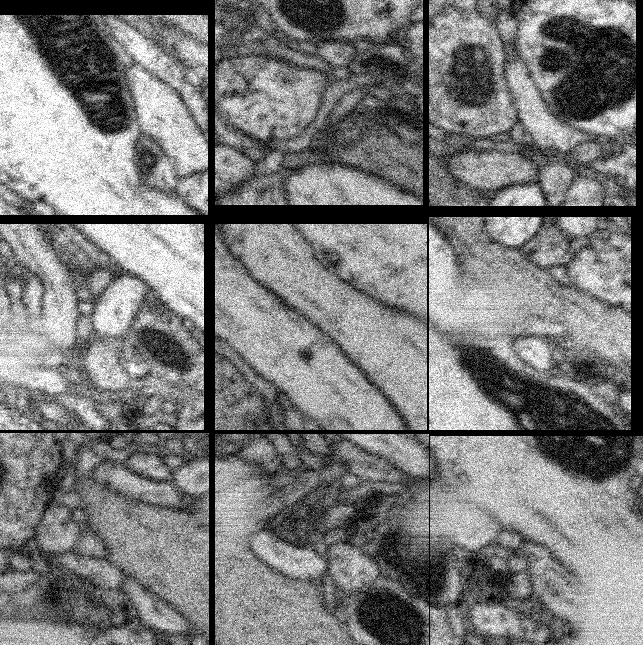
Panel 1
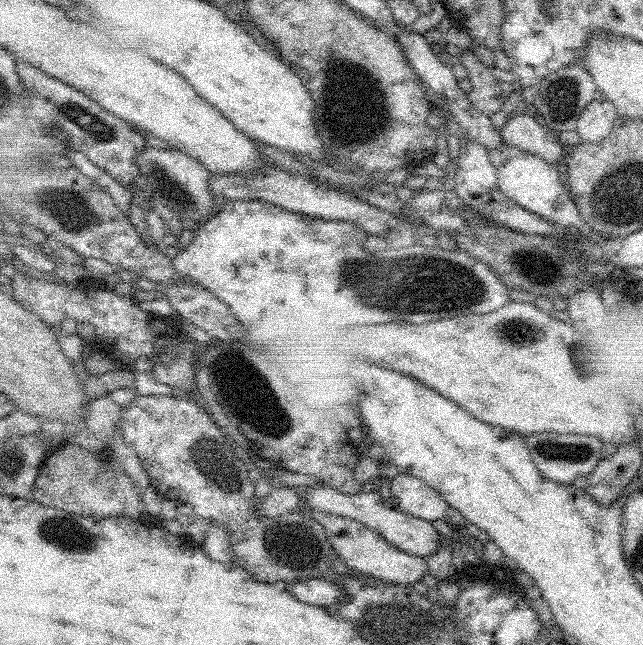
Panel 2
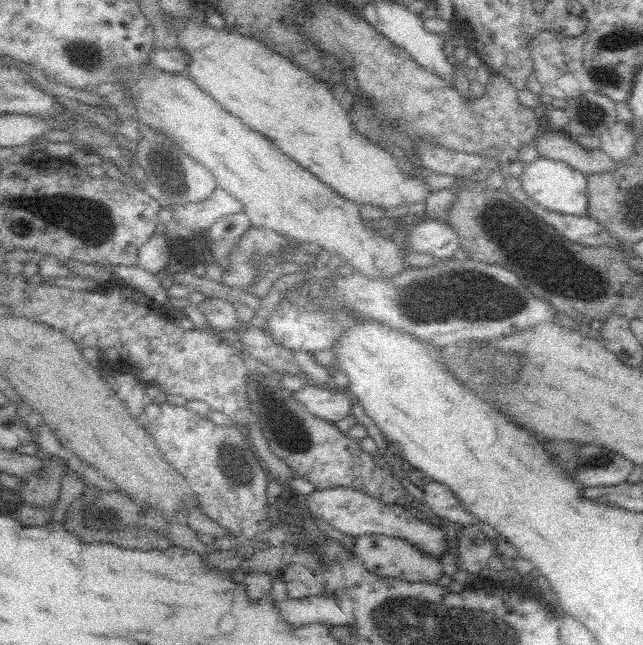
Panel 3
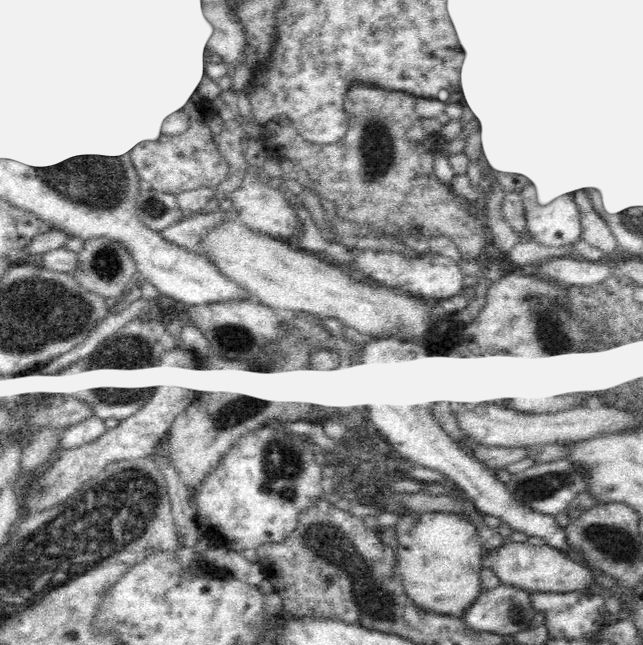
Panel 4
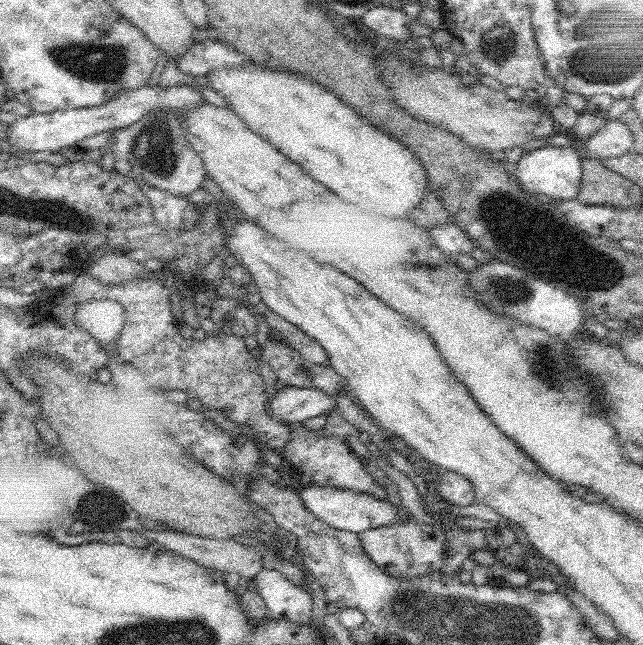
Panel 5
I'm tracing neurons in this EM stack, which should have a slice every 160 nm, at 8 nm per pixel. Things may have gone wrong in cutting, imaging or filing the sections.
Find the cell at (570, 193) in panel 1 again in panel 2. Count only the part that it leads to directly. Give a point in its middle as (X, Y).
(595, 122)

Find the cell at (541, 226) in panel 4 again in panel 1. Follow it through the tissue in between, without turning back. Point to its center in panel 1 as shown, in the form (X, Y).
(511, 222)

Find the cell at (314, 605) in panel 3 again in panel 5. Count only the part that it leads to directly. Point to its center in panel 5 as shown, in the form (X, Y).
(285, 602)

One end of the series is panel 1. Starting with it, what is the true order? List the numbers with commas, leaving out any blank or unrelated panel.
1, 5, 3, 2, 4

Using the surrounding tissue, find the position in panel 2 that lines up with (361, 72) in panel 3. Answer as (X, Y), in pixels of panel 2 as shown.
(338, 62)

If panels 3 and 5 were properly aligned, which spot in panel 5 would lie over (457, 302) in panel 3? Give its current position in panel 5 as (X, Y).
(462, 294)

